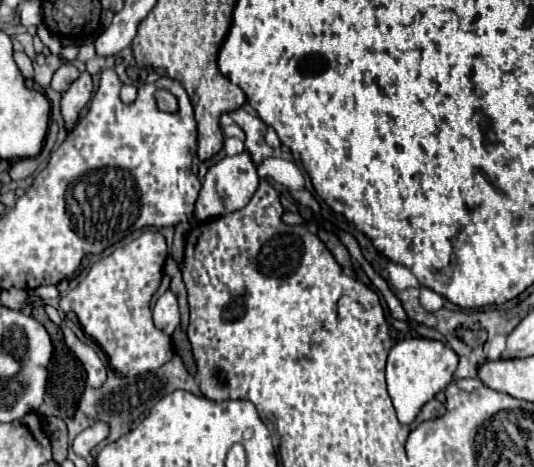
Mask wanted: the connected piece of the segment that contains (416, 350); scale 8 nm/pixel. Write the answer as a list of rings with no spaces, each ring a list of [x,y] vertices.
[[[405,338],[391,348],[387,360],[387,388],[401,424],[411,424],[419,410],[451,384],[457,360],[457,354],[437,340]]]

